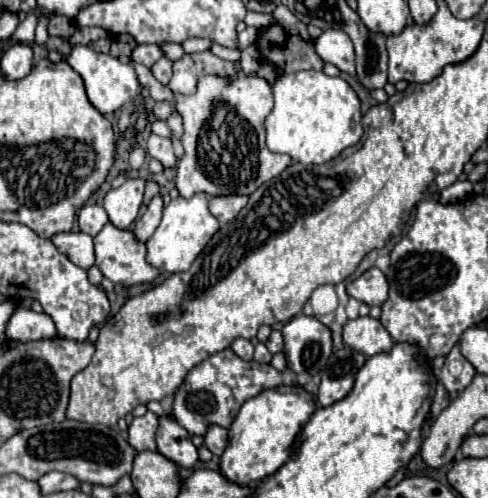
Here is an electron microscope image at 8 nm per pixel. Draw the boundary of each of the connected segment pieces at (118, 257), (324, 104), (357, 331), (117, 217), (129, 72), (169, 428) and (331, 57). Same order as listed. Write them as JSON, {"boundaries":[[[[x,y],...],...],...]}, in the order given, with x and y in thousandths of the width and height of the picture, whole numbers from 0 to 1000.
{"boundaries":[[[[225,446],[193,474],[193,502],[197,502],[197,534],[205,546],[246,574],[279,574],[279,570],[307,570],[328,554],[328,542],[299,526],[299,494],[295,486],[279,482],[270,462],[238,462]]],[[[648,141],[578,149],[557,173],[557,189],[561,217],[545,237],[553,305],[590,309],[602,325],[615,329],[664,329],[689,317],[705,297],[738,285],[738,201],[721,173],[697,153],[676,157]]],[[[762,635],[717,643],[705,655],[705,691],[750,711],[754,719],[779,707],[795,707],[807,695],[795,663]]],[[[262,357],[246,378],[230,378],[213,394],[213,422],[238,458],[266,458],[279,442],[295,394],[295,361]]],[[[160,88],[160,92],[152,92],[148,108],[135,120],[172,157],[180,201],[209,229],[225,229],[225,225],[246,221],[258,205],[275,201],[275,193],[287,185],[287,165],[283,165],[275,137],[262,124],[250,124],[225,108],[205,108],[205,104],[189,100],[184,92]]],[[[357,835],[328,839],[320,892],[324,892],[324,908],[369,940],[393,940],[406,924],[406,908],[402,896],[393,892],[389,871],[373,863],[365,847],[357,847]]],[[[664,60],[660,72],[648,80],[648,100],[664,124],[693,133],[701,145],[730,157],[730,108],[725,92],[709,64],[701,60]]]]}

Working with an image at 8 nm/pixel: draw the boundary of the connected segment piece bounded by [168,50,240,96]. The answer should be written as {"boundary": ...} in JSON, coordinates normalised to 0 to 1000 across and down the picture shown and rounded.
{"boundary":[[[430,100],[406,108],[377,108],[369,120],[357,124],[357,149],[344,165],[344,177],[357,189],[398,189],[402,169],[414,153],[439,149],[459,157],[467,169],[484,161],[492,145],[492,124],[467,124],[434,108]]]}

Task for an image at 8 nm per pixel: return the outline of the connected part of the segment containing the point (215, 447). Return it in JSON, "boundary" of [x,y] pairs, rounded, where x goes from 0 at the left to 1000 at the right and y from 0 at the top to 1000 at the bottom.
{"boundary":[[[426,855],[422,871],[418,871],[418,896],[439,912],[439,916],[451,916],[455,904],[463,900],[463,888],[467,888],[467,863],[455,859],[455,855]]]}

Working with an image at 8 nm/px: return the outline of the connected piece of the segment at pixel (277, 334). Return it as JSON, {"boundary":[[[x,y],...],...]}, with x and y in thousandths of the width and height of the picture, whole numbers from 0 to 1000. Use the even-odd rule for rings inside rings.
{"boundary":[[[557,663],[553,679],[545,683],[545,695],[549,695],[549,703],[553,703],[557,711],[578,707],[578,703],[582,703],[582,679],[578,679],[578,667],[574,667],[574,663]]]}

